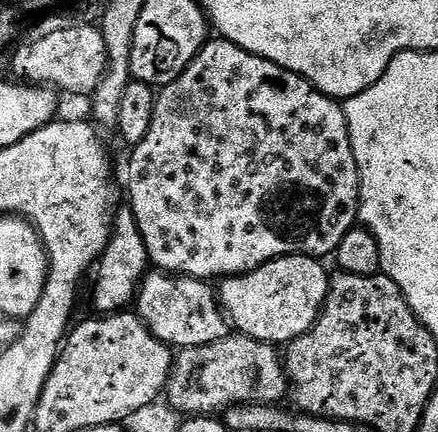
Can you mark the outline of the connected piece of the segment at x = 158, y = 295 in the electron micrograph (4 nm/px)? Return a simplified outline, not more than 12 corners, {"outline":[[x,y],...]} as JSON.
{"outline":[[152,272],[137,311],[170,347],[219,343],[231,321],[204,280]]}

